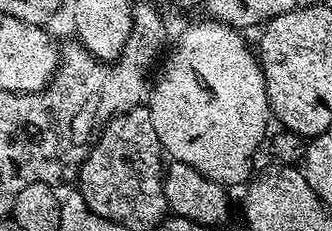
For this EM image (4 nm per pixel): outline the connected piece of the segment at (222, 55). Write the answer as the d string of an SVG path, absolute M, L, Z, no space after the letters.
M214 21L202 22L193 24L180 37L159 71L159 80L154 80L150 88L153 129L157 129L164 152L174 162L197 169L215 183L243 185L252 174L251 158L262 143L264 146L268 134L263 69L256 52L247 48L236 28Z

